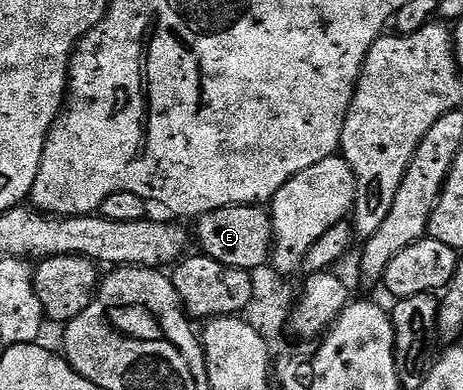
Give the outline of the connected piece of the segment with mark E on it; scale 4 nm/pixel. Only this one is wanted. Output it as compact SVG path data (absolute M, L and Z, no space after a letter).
M230 205L229 207L221 207L217 211L209 211L208 213L203 213L201 216L194 222L195 233L193 229L193 237L199 240L199 249L198 252L202 256L208 257L209 259L217 259L217 263L225 263L225 267L237 267L238 269L246 269L248 271L256 271L262 265L266 266L271 260L271 246L273 244L273 238L271 236L271 214L266 208L260 207L258 205Z

